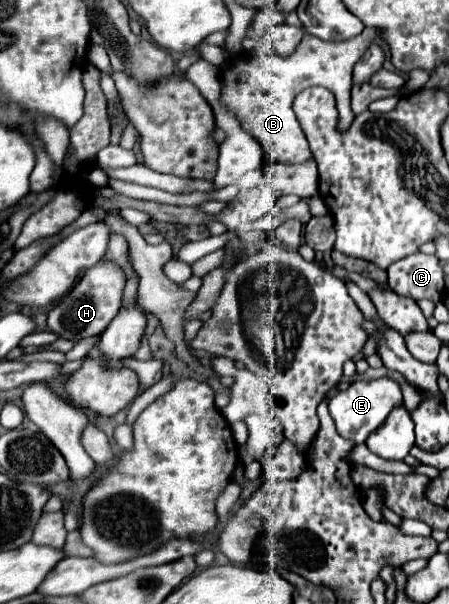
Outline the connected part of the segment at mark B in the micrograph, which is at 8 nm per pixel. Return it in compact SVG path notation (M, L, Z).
M365 28L361 36L345 42L325 42L305 34L305 44L297 48L295 56L235 56L227 62L227 70L223 72L221 100L235 114L243 130L247 130L253 138L261 142L267 160L299 164L301 160L307 160L311 152L305 134L301 132L301 126L297 122L297 116L293 114L295 96L309 86L323 86L331 90L337 98L339 130L345 132L355 118L351 110L351 72L355 62L365 54L373 38L377 38L377 34L371 28Z

